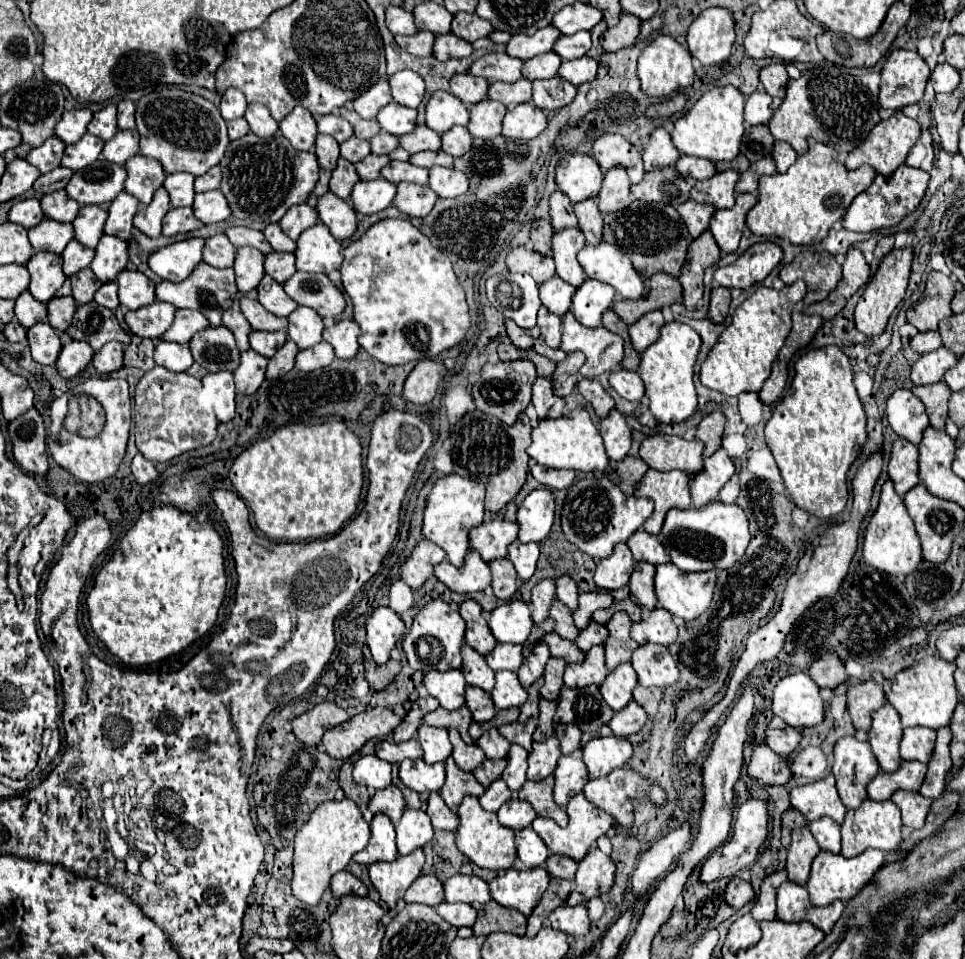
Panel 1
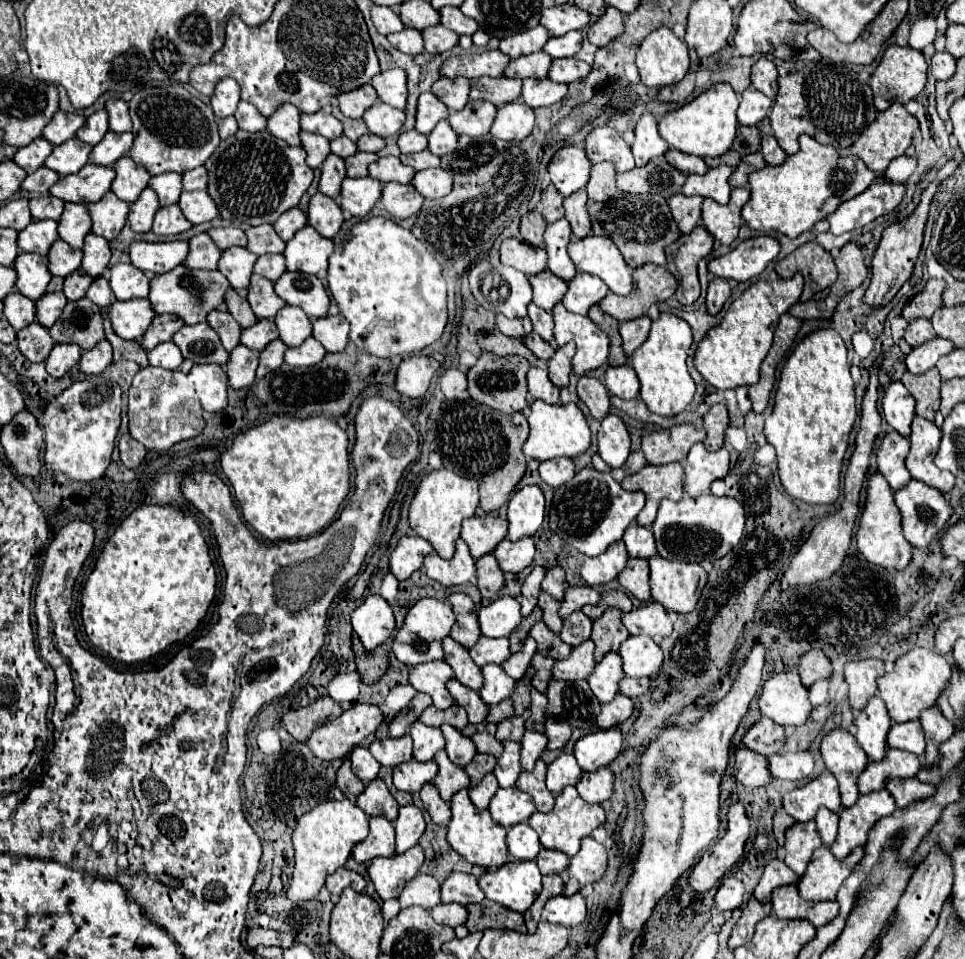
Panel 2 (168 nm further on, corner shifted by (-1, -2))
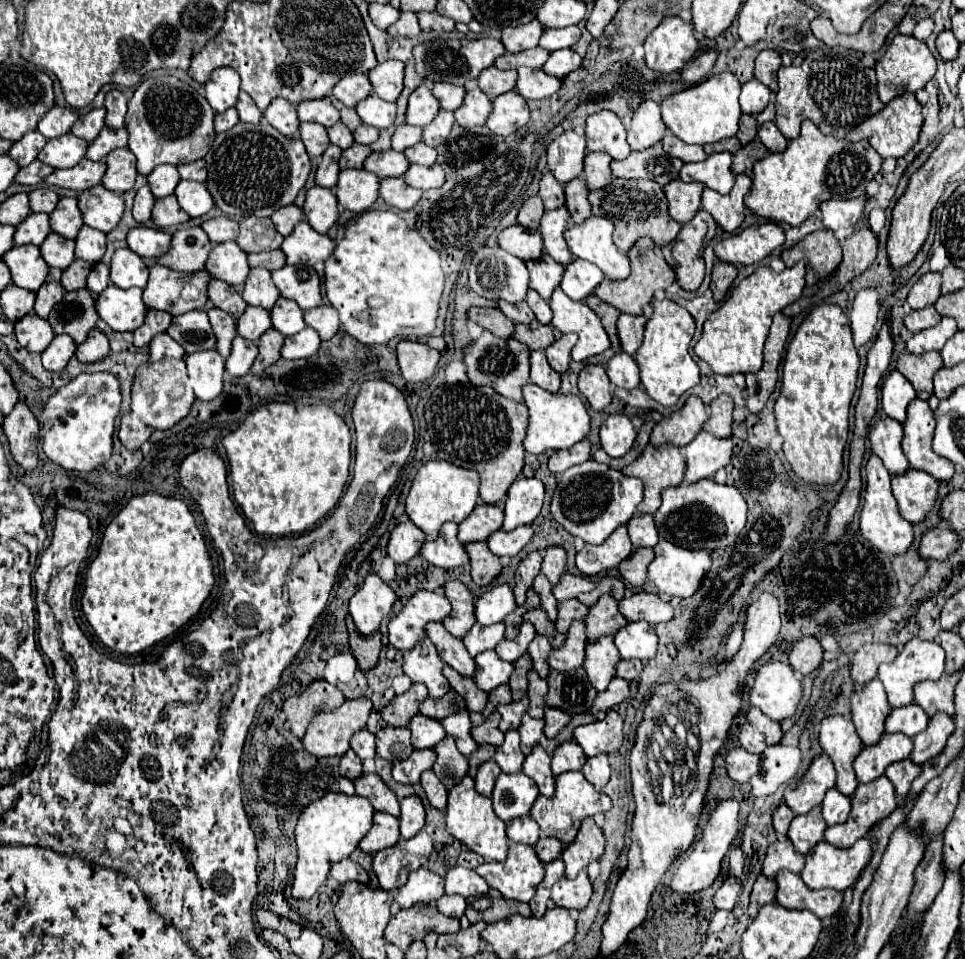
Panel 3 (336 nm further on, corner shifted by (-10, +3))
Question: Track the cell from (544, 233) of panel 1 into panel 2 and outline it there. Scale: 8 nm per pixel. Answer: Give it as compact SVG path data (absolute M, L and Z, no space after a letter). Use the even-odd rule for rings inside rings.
M531 210L527 214L521 216L521 222L519 222L519 236L521 240L525 240L527 244L531 246L543 246L541 240L543 240L543 232L547 228L547 222L543 220L543 216L537 212L537 210Z

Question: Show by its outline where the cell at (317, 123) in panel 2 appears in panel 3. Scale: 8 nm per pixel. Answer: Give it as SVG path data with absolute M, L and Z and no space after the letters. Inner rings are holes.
M314 99L298 105L298 117L300 121L314 121L324 127L332 127L340 121L340 111L326 99Z

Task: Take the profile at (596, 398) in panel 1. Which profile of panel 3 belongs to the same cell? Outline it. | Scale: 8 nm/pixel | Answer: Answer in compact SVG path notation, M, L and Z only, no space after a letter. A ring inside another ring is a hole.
M586 365L580 371L578 387L590 401L592 409L602 411L610 405L612 393L610 393L610 379L606 375L606 369L602 365Z

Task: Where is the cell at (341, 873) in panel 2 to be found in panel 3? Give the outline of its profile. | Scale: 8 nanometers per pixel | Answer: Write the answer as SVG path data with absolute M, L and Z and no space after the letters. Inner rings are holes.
M342 859L340 863L334 863L334 867L330 869L330 875L338 883L346 883L346 881L368 883L368 873L358 863L354 863L352 859Z

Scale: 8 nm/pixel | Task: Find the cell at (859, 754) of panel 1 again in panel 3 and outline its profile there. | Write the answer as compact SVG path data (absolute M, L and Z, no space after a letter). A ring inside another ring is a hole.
M832 715L824 719L820 729L820 745L836 767L836 789L846 797L852 797L858 787L854 759L858 757L858 751L862 751L864 745L858 739L858 733L854 731L854 723L842 715Z

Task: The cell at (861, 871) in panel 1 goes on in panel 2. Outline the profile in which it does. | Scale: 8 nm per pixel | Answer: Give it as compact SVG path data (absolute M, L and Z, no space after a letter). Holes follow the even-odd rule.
M827 846L817 848L813 852L811 862L807 864L805 874L799 878L799 894L811 902L835 900L839 886L861 860L861 854L863 848L853 848L853 852L847 858L837 860Z

